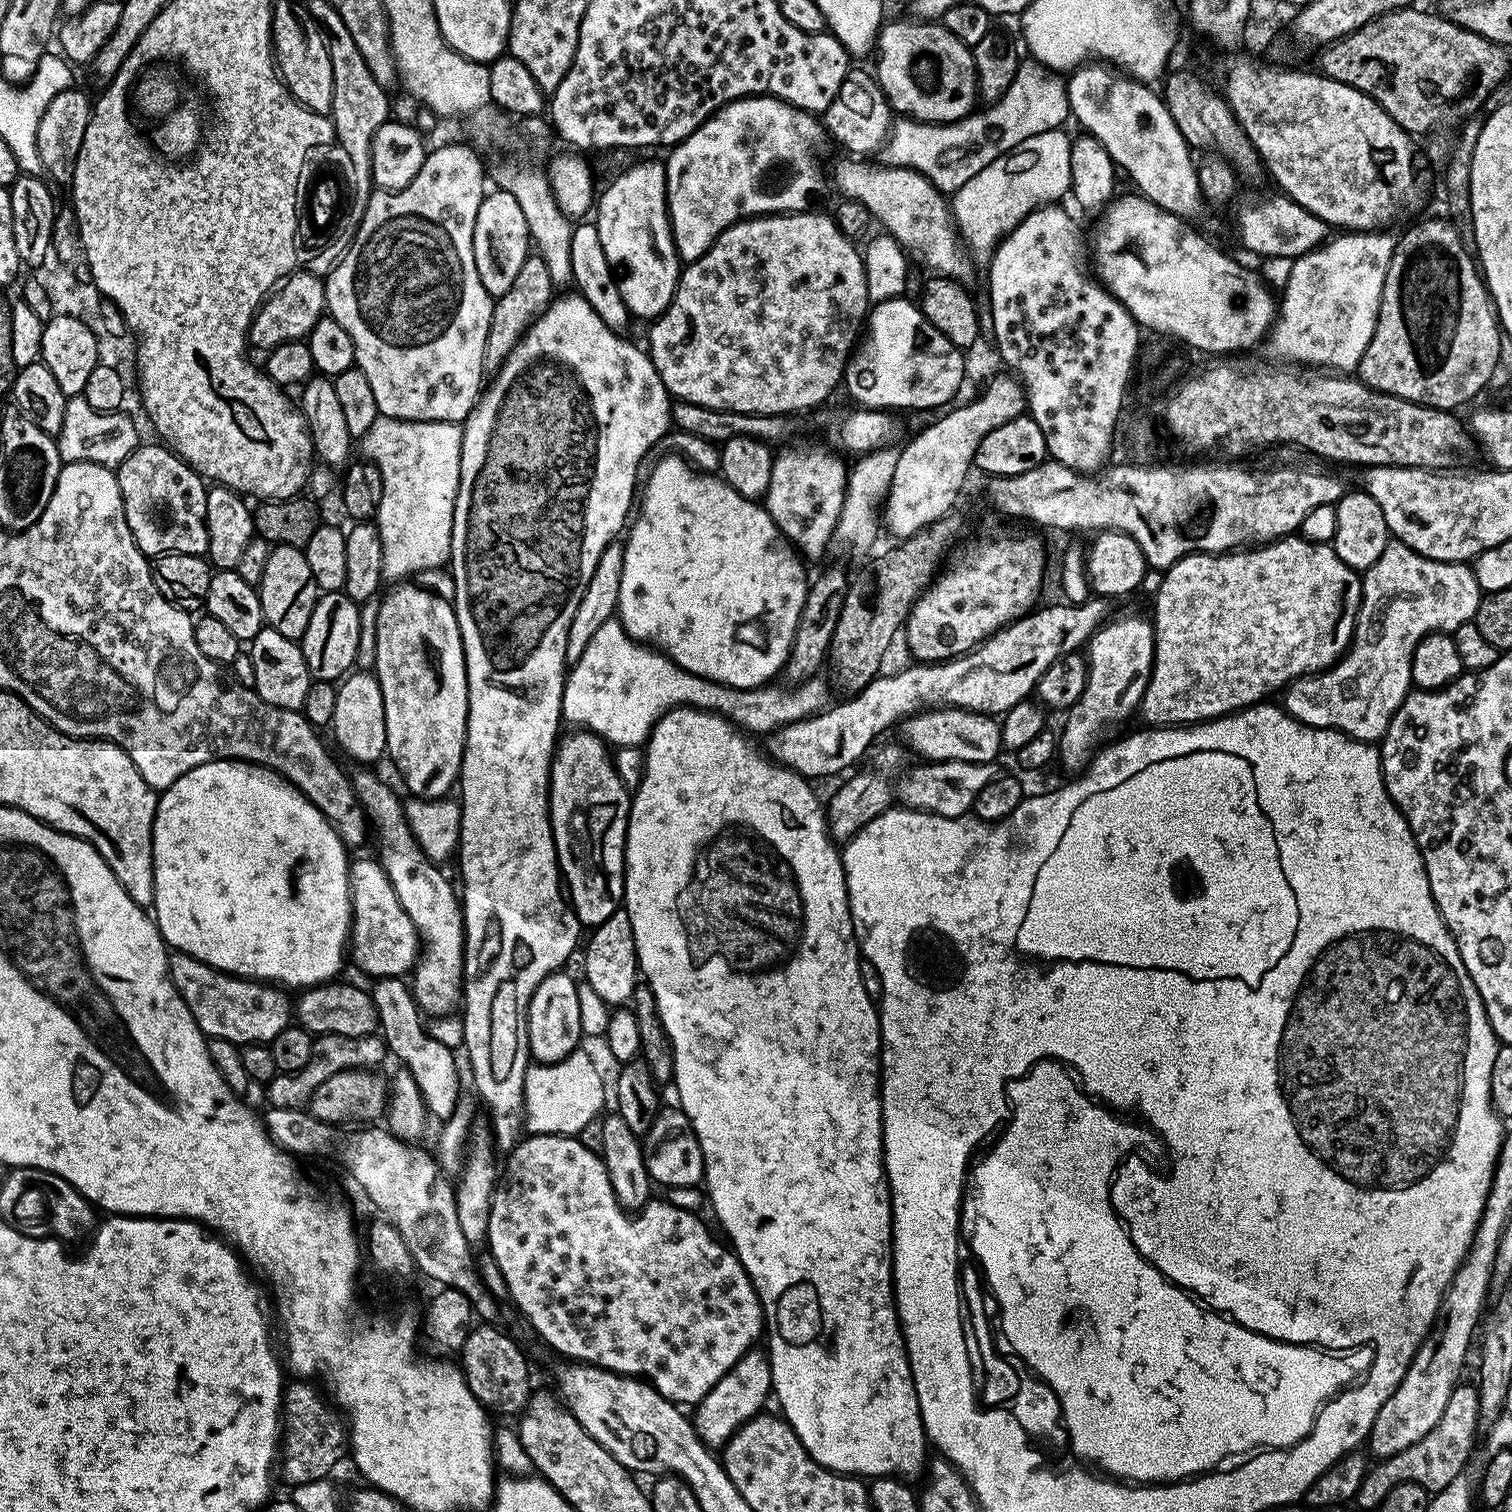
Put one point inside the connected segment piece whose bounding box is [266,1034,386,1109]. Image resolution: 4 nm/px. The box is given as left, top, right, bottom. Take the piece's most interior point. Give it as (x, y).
(332, 1054)

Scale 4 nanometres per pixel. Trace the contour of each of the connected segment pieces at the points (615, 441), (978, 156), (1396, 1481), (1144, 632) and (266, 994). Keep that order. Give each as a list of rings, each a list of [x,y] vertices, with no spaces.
[[[579,294],[571,295],[557,295],[552,303],[548,305],[547,310],[528,327],[528,333],[520,339],[520,344],[504,359],[504,365],[493,375],[496,377],[493,378],[492,385],[490,385],[490,380],[487,387],[483,389],[482,395],[477,400],[476,406],[469,414],[468,419],[463,421],[464,437],[462,438],[462,446],[460,447],[460,485],[458,486],[458,494],[456,495],[454,526],[452,527],[450,571],[452,573],[452,580],[456,584],[454,607],[456,609],[460,633],[462,634],[466,678],[468,679],[468,742],[464,745],[464,761],[460,767],[460,775],[458,777],[458,792],[460,788],[458,803],[461,812],[458,857],[460,856],[460,876],[464,879],[464,892],[462,888],[462,907],[464,910],[464,986],[462,989],[464,1048],[468,1051],[468,1064],[472,1067],[472,1084],[476,1087],[476,1092],[480,1095],[481,1102],[488,1107],[489,1117],[487,1116],[487,1119],[490,1121],[495,1147],[504,1154],[511,1152],[520,1143],[522,1133],[526,1128],[524,1123],[524,1079],[530,1067],[530,1053],[528,1050],[528,1007],[530,1006],[530,998],[534,994],[534,990],[538,990],[538,982],[542,982],[542,978],[546,978],[552,972],[561,971],[565,967],[564,963],[576,952],[576,943],[579,942],[580,931],[582,931],[581,922],[576,917],[576,913],[572,911],[569,901],[562,891],[560,865],[556,863],[556,843],[552,837],[552,818],[548,814],[548,781],[552,775],[552,757],[556,751],[558,737],[561,735],[560,720],[562,724],[562,709],[566,704],[566,634],[570,630],[570,622],[574,622],[574,610],[578,610],[578,602],[582,602],[582,594],[586,594],[586,586],[590,582],[590,578],[594,578],[594,566],[598,566],[598,558],[602,558],[602,550],[606,550],[606,546],[613,543],[619,537],[616,535],[620,531],[620,535],[625,531],[626,521],[629,519],[628,511],[631,508],[633,511],[634,508],[632,494],[635,490],[637,493],[638,490],[638,484],[636,488],[636,471],[639,470],[640,466],[642,467],[644,455],[648,448],[654,446],[659,440],[665,439],[670,431],[670,397],[668,391],[664,388],[662,378],[656,373],[656,367],[652,364],[652,357],[648,355],[643,347],[635,348],[634,345],[627,344],[624,341],[625,337],[623,335],[612,332],[610,326],[606,326],[606,322],[602,322],[602,318],[598,318],[598,314],[594,314],[590,302],[586,302],[584,296]]]
[[[1021,59],[1016,65],[1016,73],[1010,86],[1003,92],[999,100],[993,101],[988,109],[969,113],[961,120],[950,124],[928,124],[915,121],[911,117],[897,117],[890,127],[886,141],[878,150],[878,160],[883,167],[911,167],[927,177],[940,192],[951,194],[974,178],[979,170],[988,166],[996,157],[1009,152],[1020,145],[1026,138],[1035,134],[1057,131],[1071,117],[1067,85],[1057,73],[1047,69],[1034,59]]]
[[[1461,1382],[1450,1394],[1450,1402],[1446,1402],[1446,1410],[1442,1410],[1442,1418],[1438,1418],[1438,1426],[1430,1430],[1414,1442],[1414,1446],[1406,1446],[1393,1456],[1384,1460],[1376,1460],[1362,1478],[1362,1486],[1358,1486],[1358,1494],[1354,1501],[1355,1507],[1379,1509],[1382,1498],[1394,1490],[1394,1486],[1402,1486],[1402,1482],[1414,1482],[1425,1488],[1429,1494],[1441,1492],[1473,1459],[1472,1446],[1476,1440],[1476,1424],[1480,1419],[1480,1390],[1475,1383]]]
[[[1118,616],[1109,619],[1088,641],[1086,645],[1088,677],[1084,693],[1080,695],[1073,708],[1067,709],[1068,721],[1064,724],[1064,733],[1061,731],[1058,736],[1059,763],[1064,763],[1072,774],[1079,773],[1088,767],[1101,743],[1099,742],[1100,731],[1103,730],[1104,724],[1120,724],[1123,720],[1130,719],[1132,715],[1134,717],[1137,715],[1140,700],[1146,694],[1146,686],[1150,682],[1152,660],[1156,656],[1153,621],[1143,620],[1140,616]]]
[[[177,951],[169,955],[168,974],[178,994],[182,994],[186,1006],[190,1006],[190,1014],[194,1014],[194,1022],[198,1022],[205,1037],[226,1038],[226,1042],[241,1046],[271,1045],[272,1040],[282,1034],[282,1030],[290,1027],[294,1016],[293,1001],[288,1001],[287,991],[271,983],[245,980],[243,976],[220,972],[190,954]]]

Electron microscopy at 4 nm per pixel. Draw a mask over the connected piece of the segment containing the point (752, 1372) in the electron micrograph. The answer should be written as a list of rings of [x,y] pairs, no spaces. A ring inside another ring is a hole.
[[[757,1346],[746,1353],[740,1361],[728,1371],[695,1405],[694,1425],[700,1440],[712,1450],[723,1449],[729,1438],[739,1430],[746,1421],[761,1411],[760,1408],[770,1400],[772,1392],[772,1361],[763,1347]]]

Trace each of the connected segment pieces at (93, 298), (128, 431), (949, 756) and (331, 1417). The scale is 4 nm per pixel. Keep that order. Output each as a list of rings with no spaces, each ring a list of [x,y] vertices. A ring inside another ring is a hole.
[[[53,246],[46,250],[42,262],[33,269],[33,277],[38,278],[50,301],[53,316],[78,317],[80,321],[96,336],[96,343],[99,352],[99,363],[114,366],[117,373],[121,375],[122,384],[126,390],[135,387],[138,382],[138,369],[135,363],[131,362],[129,356],[133,353],[134,346],[125,334],[109,332],[104,322],[103,303],[95,285],[78,284],[72,273],[72,269],[65,265],[58,252]],[[128,340],[129,343],[128,343]],[[128,355],[128,359],[126,359]]]
[[[83,395],[73,396],[65,403],[62,430],[55,437],[56,448],[64,464],[90,462],[118,466],[138,447],[136,424],[123,411],[99,412],[86,402]]]
[[[933,708],[916,713],[903,721],[904,740],[928,762],[961,760],[987,764],[995,761],[1002,752],[1000,724],[983,712],[967,712],[961,708]]]
[[[296,1378],[282,1393],[282,1464],[284,1460],[284,1480],[288,1486],[328,1480],[350,1448],[350,1436],[341,1413],[312,1384],[315,1383]]]

